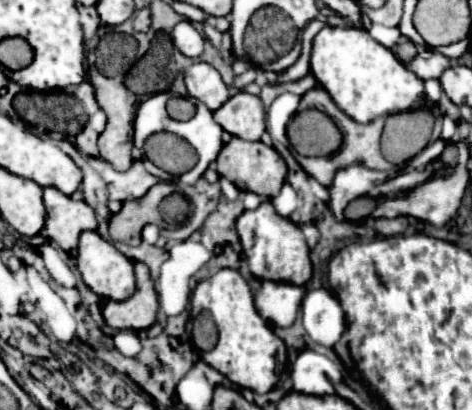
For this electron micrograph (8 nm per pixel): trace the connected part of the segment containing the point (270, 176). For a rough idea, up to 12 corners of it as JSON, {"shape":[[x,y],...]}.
{"shape":[[235,136],[215,160],[239,190],[269,200],[285,184],[275,148]]}

